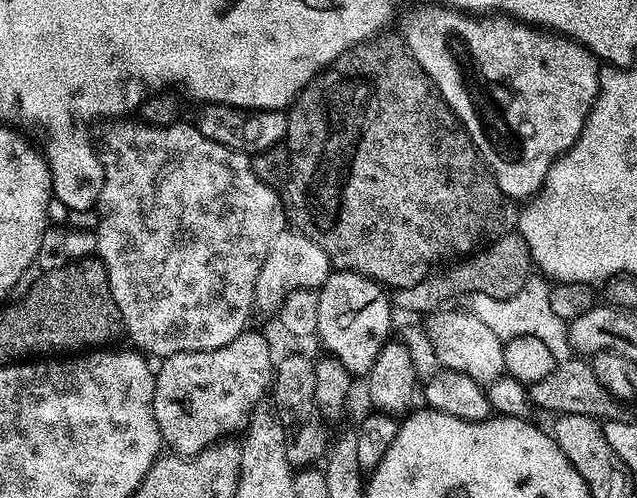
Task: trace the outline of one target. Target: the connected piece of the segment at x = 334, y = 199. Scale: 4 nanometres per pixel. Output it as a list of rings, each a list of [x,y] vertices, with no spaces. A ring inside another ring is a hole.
[[[377,34],[339,55],[329,67],[325,67],[301,89],[296,100],[287,108],[288,178],[282,183],[282,202],[285,220],[295,230],[310,237],[310,241],[314,241],[314,245],[318,245],[326,253],[328,264],[333,270],[358,272],[385,288],[395,289],[418,285],[418,281],[433,274],[434,269],[441,265],[449,261],[459,261],[481,250],[485,245],[498,241],[503,235],[513,234],[518,223],[518,207],[509,195],[502,193],[492,172],[476,151],[468,131],[456,118],[426,69],[422,69],[422,65],[418,65],[415,57],[409,53],[403,38],[396,36],[395,39],[388,34]]]

